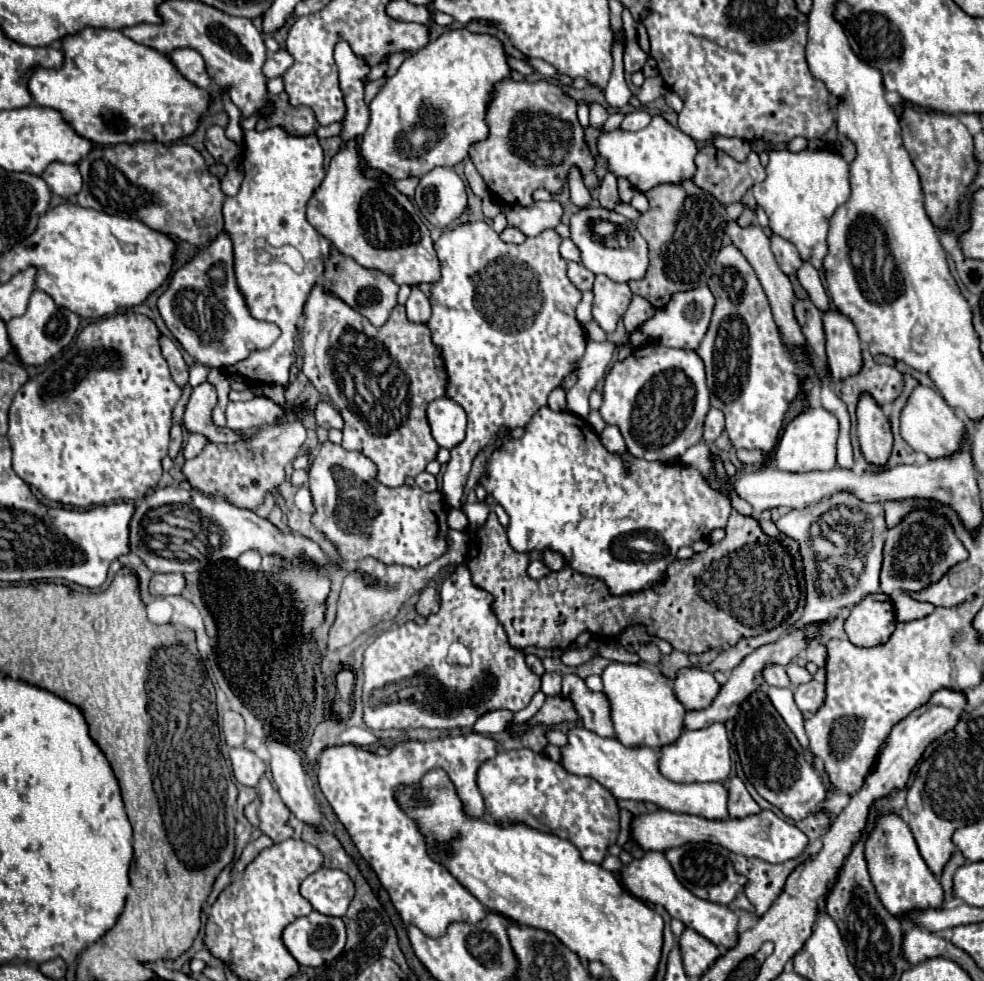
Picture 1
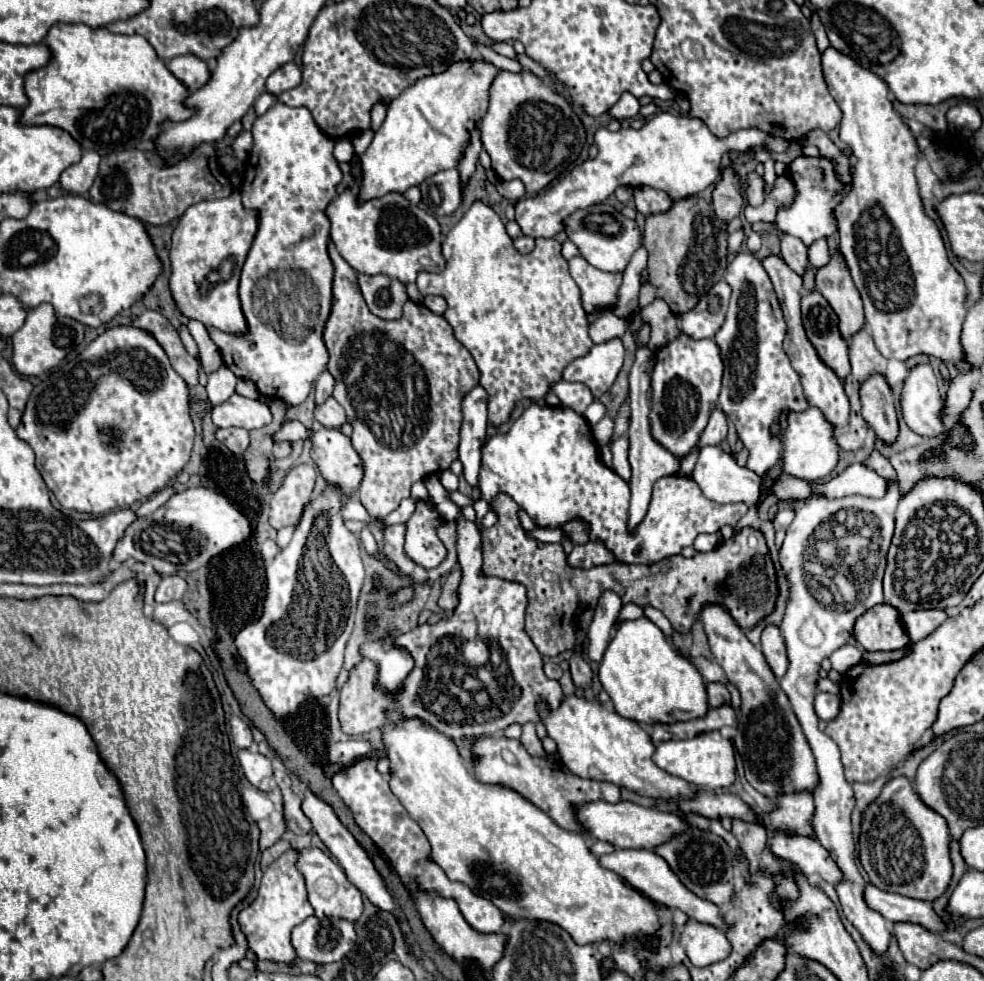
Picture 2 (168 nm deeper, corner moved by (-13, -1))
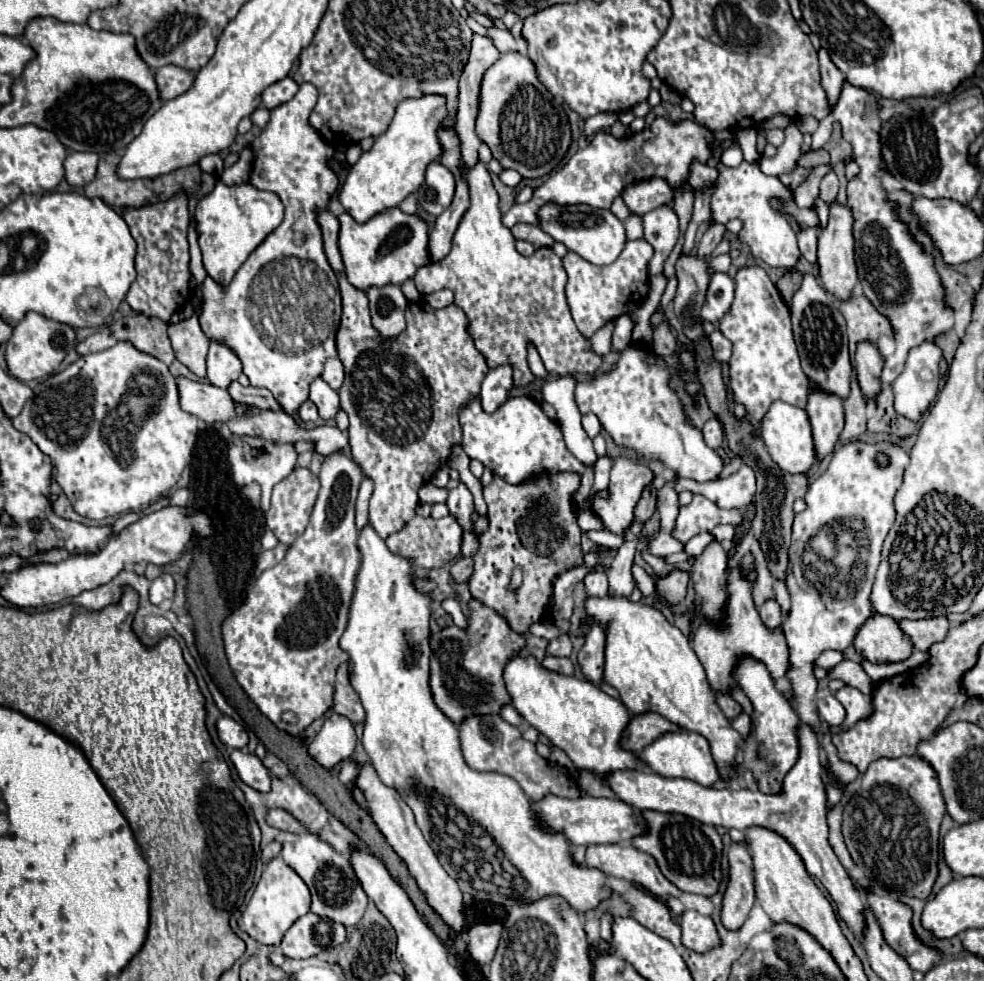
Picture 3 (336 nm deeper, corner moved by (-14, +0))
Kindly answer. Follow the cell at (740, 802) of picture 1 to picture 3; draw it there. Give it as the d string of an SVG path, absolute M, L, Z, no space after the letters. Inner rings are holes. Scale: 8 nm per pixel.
M746 840L734 842L728 852L730 882L722 900L722 924L728 930L738 930L750 908L754 906L754 866Z

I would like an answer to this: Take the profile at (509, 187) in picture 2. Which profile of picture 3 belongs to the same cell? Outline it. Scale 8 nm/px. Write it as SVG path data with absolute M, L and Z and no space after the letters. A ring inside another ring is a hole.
M503 169L500 174L500 179L507 186L515 188L520 184L522 176L515 170Z

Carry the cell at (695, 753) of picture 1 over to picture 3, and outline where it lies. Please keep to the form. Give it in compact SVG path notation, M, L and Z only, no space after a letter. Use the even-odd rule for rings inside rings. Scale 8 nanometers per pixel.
M670 732L670 734L664 734L662 738L654 740L650 746L646 746L646 750L642 750L640 758L648 764L648 768L652 772L656 772L660 776L686 778L686 780L694 780L702 786L714 786L720 780L718 764L712 758L710 744L702 734L696 734L696 732Z

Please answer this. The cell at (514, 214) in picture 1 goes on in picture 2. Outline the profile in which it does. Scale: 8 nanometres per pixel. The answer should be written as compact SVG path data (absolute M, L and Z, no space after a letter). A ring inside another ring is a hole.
M657 113L647 119L641 129L619 129L609 131L607 127L597 129L595 145L599 153L593 159L581 161L571 173L563 175L553 187L547 187L541 195L527 197L515 205L515 221L527 237L555 237L563 231L563 219L591 205L605 201L621 185L639 187L649 185L665 191L671 199L685 199L695 195L717 181L721 157L727 151L747 151L765 141L761 129L741 129L725 139L717 139L701 119L689 115Z

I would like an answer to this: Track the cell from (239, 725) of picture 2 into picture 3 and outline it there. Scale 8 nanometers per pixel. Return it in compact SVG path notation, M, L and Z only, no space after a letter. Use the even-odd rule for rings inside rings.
M222 716L222 718L218 720L216 728L218 728L220 740L222 740L226 746L230 746L230 748L240 748L240 750L244 750L244 748L248 746L248 734L246 734L244 726L238 724L236 720L232 720L230 716Z

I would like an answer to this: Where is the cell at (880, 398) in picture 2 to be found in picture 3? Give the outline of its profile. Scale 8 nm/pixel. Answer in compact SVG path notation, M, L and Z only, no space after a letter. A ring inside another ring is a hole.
M862 342L856 352L856 370L858 370L860 390L866 400L878 398L882 390L882 380L880 380L882 368L884 368L884 360L880 358L878 348L868 342Z

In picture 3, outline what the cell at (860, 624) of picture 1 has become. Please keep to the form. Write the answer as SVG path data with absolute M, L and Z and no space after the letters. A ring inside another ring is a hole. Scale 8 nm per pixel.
M872 614L854 638L856 652L870 662L900 662L912 654L910 638L890 616Z

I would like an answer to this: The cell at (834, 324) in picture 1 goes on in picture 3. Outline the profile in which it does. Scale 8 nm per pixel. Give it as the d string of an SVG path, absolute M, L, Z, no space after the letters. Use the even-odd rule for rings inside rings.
M832 204L830 206L830 220L828 228L822 230L818 236L818 268L820 268L820 282L828 294L832 294L836 300L850 300L854 296L854 286L858 284L856 276L856 264L854 264L854 238L852 238L852 214L846 210L846 206Z

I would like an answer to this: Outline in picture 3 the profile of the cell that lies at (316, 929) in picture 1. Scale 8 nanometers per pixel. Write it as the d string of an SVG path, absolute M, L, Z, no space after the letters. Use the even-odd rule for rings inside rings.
M312 912L298 918L282 938L282 952L288 958L310 958L346 942L346 928Z

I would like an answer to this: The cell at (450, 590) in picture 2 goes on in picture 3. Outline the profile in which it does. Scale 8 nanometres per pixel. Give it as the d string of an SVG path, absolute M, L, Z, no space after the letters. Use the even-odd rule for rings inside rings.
M458 558L450 568L450 576L458 584L468 582L472 576L472 558Z

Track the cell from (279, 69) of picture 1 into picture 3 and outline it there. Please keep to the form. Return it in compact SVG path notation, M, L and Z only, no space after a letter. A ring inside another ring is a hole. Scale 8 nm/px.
M286 76L274 84L270 84L264 92L262 92L262 106L266 106L268 110L288 102L296 92L298 92L300 84L292 78L292 76Z

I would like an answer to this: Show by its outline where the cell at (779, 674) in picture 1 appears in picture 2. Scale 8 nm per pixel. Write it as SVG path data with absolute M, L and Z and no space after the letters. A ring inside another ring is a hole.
M765 625L763 635L761 635L761 645L763 645L763 655L765 655L771 671L775 673L777 679L781 679L789 667L789 661L787 661L785 641L783 641L779 627Z

